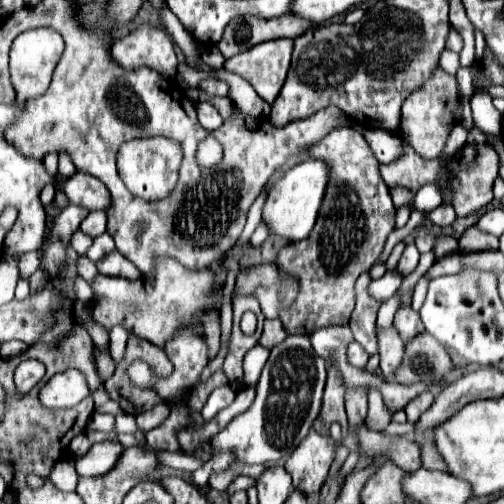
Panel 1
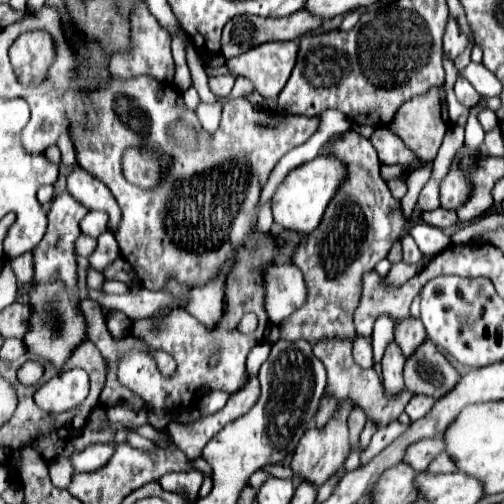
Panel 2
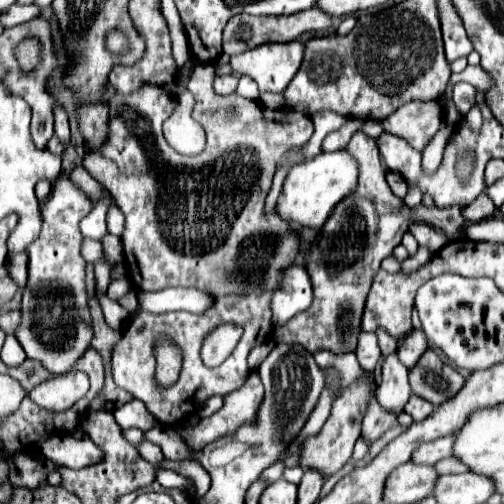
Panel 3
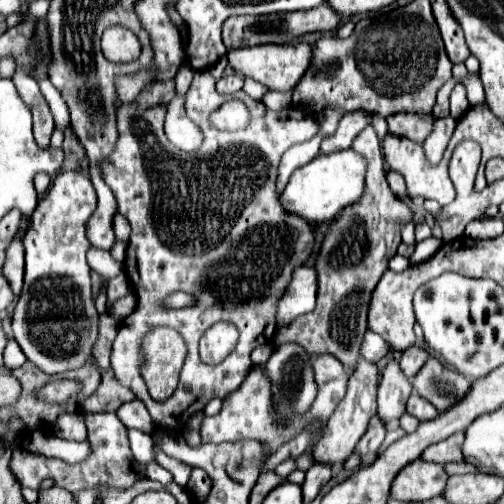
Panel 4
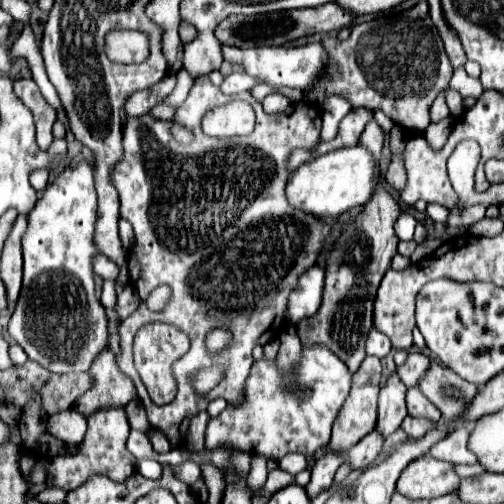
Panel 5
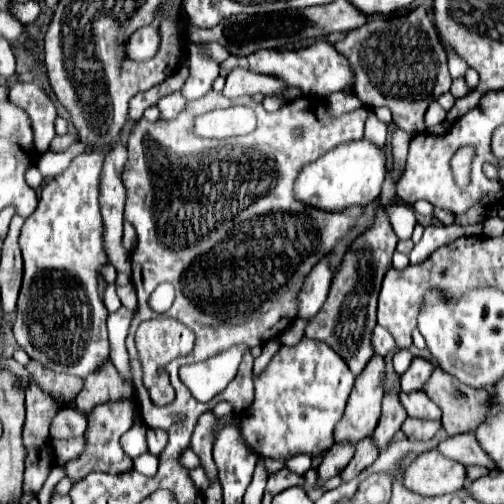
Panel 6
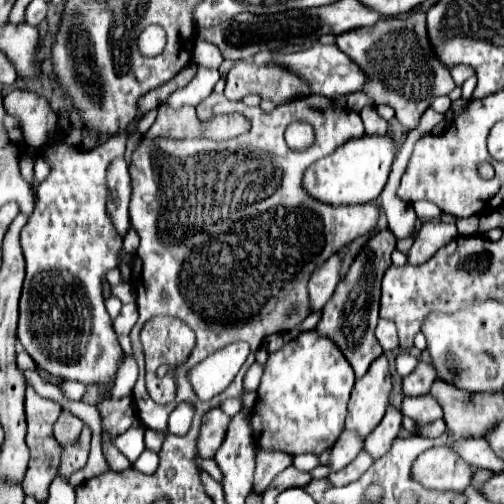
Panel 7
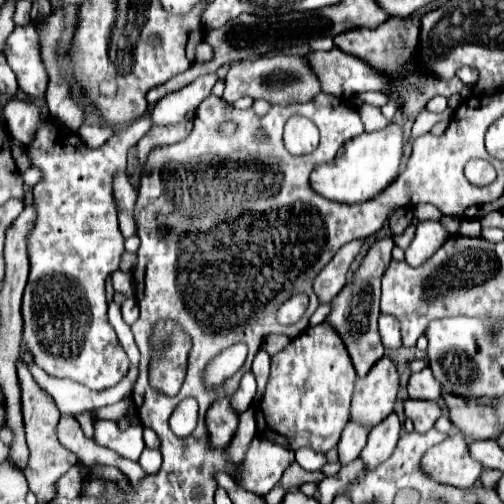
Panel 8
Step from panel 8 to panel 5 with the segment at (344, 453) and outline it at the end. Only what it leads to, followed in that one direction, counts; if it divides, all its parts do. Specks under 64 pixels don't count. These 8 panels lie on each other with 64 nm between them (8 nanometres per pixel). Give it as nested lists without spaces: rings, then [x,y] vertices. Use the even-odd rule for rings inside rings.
[[[324,454],[316,460],[310,470],[310,482],[306,484],[308,498],[316,498],[324,488],[328,488],[334,480],[338,466],[344,462],[344,454]]]

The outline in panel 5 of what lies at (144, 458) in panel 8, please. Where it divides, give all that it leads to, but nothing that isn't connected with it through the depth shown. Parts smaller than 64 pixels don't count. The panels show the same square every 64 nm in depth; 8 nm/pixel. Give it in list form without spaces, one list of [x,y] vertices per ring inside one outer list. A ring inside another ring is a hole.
[[[142,460],[142,462],[138,462],[138,472],[146,478],[158,480],[162,476],[162,464],[154,462],[154,460]]]

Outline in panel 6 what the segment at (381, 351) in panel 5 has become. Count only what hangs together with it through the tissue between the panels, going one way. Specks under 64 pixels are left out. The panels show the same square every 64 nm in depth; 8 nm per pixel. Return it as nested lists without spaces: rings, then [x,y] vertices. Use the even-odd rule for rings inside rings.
[[[376,326],[372,332],[372,348],[376,354],[386,356],[388,352],[392,352],[396,348],[396,344],[394,344],[392,336],[388,334],[388,330],[384,330],[382,326]]]

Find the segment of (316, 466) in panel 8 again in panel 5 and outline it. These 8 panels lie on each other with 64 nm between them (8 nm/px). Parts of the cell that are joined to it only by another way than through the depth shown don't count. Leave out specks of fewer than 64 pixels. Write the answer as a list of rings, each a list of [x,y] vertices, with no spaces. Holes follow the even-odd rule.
[[[292,452],[292,456],[284,456],[284,458],[278,462],[278,466],[280,466],[284,472],[288,472],[288,474],[298,474],[298,472],[306,470],[306,458],[300,456],[298,452]]]

